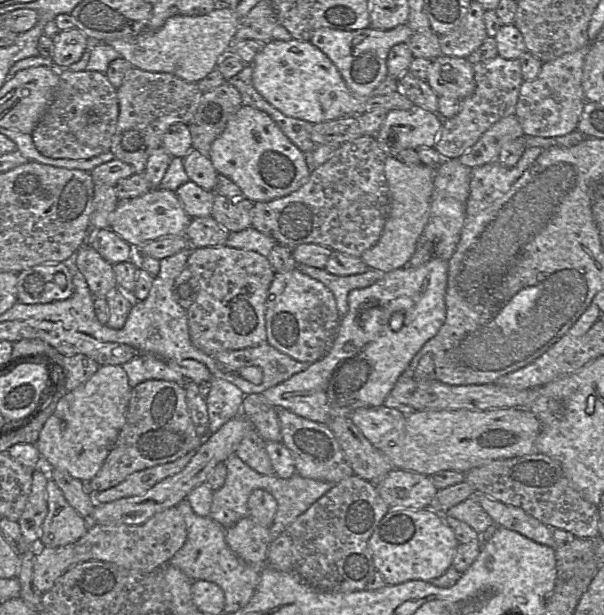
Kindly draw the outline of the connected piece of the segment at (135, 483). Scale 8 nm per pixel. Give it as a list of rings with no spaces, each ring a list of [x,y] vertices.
[[[192,450],[173,462],[134,472],[110,489],[91,493],[90,496],[95,501],[95,507],[121,498],[144,495],[157,483],[181,472],[191,461],[196,451]]]

